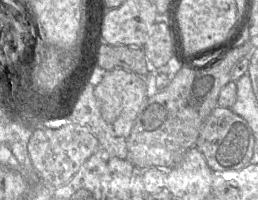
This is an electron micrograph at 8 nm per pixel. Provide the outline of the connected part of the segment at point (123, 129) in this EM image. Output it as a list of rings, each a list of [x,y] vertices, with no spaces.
[[[123,69],[105,72],[94,95],[102,118],[117,136],[127,139],[147,99],[144,77]]]

